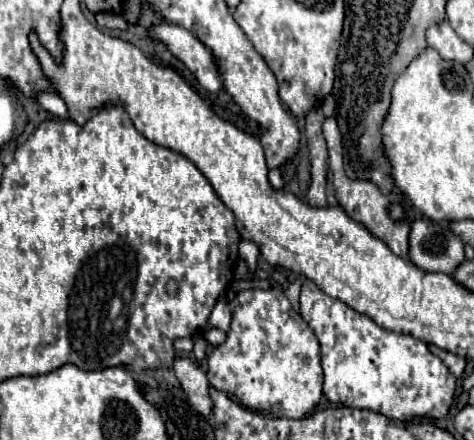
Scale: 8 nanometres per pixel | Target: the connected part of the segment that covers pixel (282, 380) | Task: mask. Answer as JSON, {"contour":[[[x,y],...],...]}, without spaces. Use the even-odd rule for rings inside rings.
{"contour":[[[242,290],[230,302],[230,308],[232,328],[228,338],[208,356],[210,386],[234,396],[246,408],[270,416],[306,418],[314,414],[324,384],[320,344],[304,318],[292,310],[284,290]],[[304,358],[310,362],[304,364]]]}

